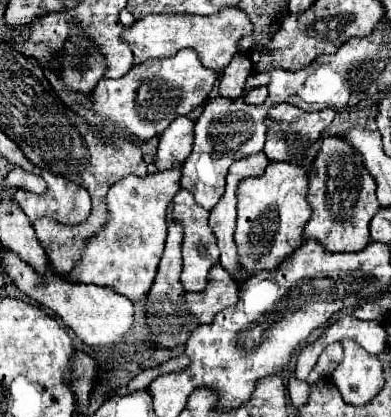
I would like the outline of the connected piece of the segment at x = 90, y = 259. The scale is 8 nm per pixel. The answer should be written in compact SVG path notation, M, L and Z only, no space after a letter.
M180 168L162 172L156 170L154 174L146 174L142 178L124 176L118 180L106 196L106 224L88 240L88 244L84 244L82 256L74 268L62 276L70 282L112 288L130 302L146 300L164 250L168 204L180 190L178 178Z

